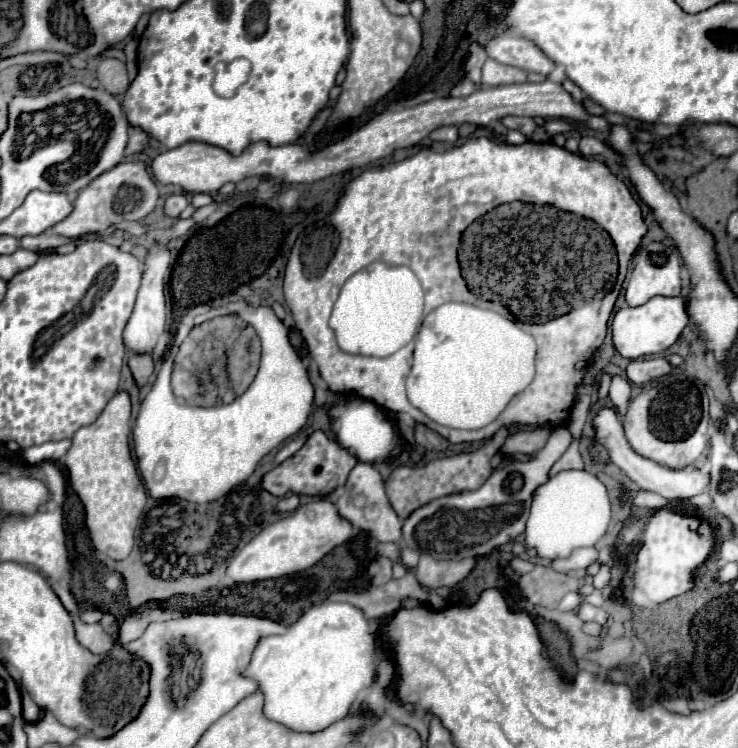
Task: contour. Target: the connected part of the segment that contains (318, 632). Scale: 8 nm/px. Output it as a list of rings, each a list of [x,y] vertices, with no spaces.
[[[322,602],[310,606],[288,632],[258,640],[244,676],[252,678],[264,694],[264,716],[294,732],[320,732],[330,724],[346,718],[358,700],[358,694],[376,682],[378,636],[372,632],[364,612],[348,602]]]

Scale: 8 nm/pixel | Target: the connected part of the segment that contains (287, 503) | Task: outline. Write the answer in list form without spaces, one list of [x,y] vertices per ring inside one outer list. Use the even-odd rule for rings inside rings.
[[[290,494],[290,496],[280,498],[280,502],[278,502],[276,508],[278,508],[278,512],[294,512],[298,508],[298,496]]]

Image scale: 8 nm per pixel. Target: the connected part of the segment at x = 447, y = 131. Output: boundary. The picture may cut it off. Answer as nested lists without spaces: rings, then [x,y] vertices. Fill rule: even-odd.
[[[458,126],[436,128],[434,132],[430,132],[430,138],[438,140],[438,142],[456,142],[458,140]]]

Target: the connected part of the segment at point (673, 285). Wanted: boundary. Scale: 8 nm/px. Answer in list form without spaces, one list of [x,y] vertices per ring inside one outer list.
[[[650,242],[638,252],[638,262],[632,270],[626,302],[642,306],[654,296],[680,296],[682,260],[674,248],[662,242]]]

